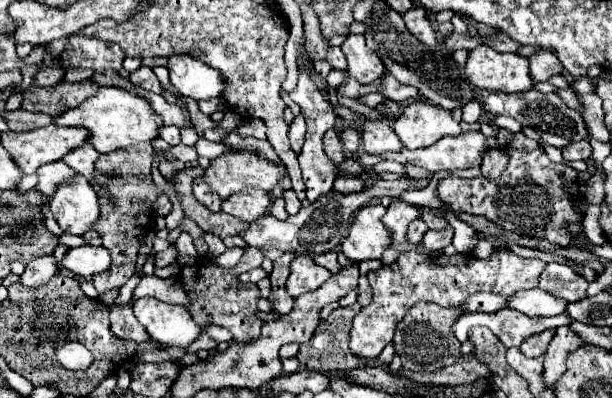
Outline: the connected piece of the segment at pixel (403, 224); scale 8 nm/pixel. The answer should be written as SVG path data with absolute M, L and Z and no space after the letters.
M392 200L392 204L388 206L382 224L392 232L392 240L390 240L390 248L398 250L398 252L418 252L420 246L418 244L410 244L406 238L406 230L408 224L412 220L416 220L420 216L418 208L402 202L402 200Z

